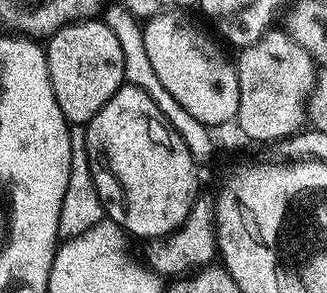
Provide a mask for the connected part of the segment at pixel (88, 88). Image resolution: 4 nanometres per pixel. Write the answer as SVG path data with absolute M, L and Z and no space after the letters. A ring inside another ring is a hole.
M94 18L85 19L79 23L69 23L67 27L55 31L46 43L50 85L54 89L58 109L62 109L64 118L68 120L69 124L82 123L87 125L98 113L98 109L102 109L102 105L106 105L106 101L110 101L110 97L114 97L116 90L125 86L126 83L124 77L124 54L122 53L122 45L118 45L117 28L115 26L107 27L106 24L100 22L99 18ZM91 59L97 59L97 80L84 79L84 71L79 67L80 62L88 63Z

